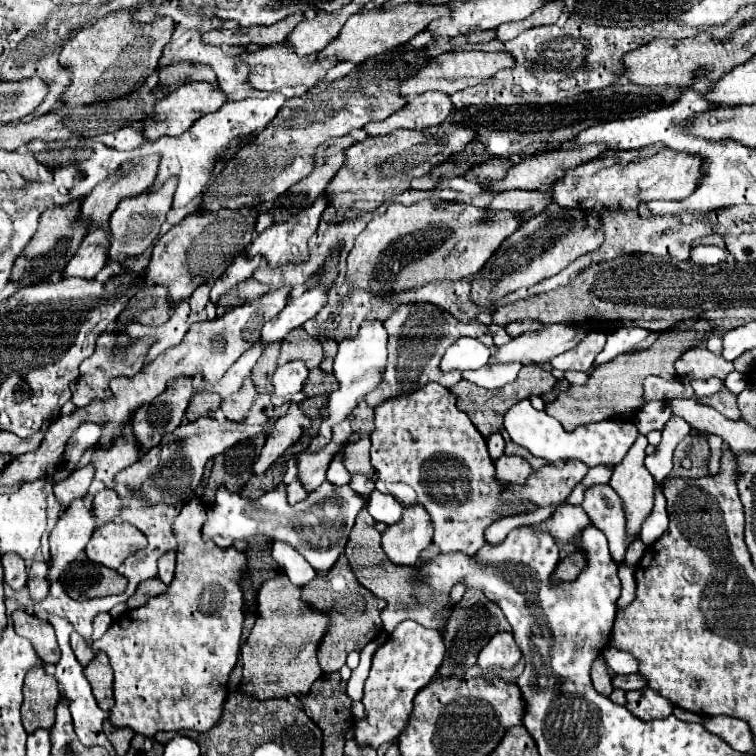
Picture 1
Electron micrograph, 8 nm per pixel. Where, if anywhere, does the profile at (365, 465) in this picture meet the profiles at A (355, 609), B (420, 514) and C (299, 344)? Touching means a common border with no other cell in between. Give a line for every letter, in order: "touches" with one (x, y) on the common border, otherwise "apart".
A: apart
B: apart
C: apart

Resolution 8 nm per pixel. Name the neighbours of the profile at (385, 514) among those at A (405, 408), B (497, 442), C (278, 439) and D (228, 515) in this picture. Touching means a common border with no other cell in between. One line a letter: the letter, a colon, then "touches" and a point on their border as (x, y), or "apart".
A: touches (391, 495)
B: apart
C: apart
D: touches (366, 498)

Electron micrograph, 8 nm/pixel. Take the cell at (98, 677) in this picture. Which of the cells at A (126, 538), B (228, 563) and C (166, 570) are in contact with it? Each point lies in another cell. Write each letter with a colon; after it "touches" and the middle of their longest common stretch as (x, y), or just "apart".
A: apart
B: touches (113, 676)
C: apart

